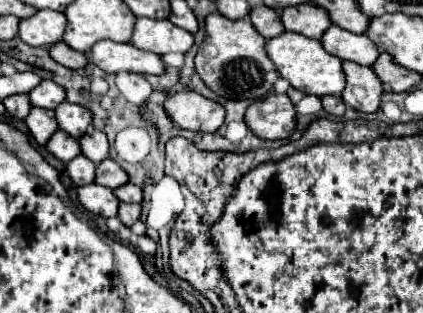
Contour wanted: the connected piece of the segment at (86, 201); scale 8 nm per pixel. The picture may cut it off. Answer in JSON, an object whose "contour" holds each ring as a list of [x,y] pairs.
{"contour":[[[88,184],[88,186],[76,188],[76,194],[78,194],[80,204],[92,214],[110,218],[110,216],[116,216],[116,212],[118,212],[120,202],[114,198],[114,192],[110,188],[102,188],[98,184]]]}

